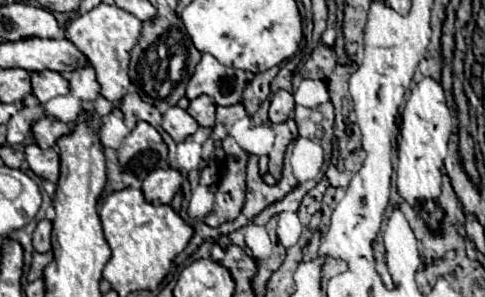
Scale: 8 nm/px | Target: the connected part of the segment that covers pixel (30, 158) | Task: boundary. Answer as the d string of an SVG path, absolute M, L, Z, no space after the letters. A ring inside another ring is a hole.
M28 145L26 147L26 161L38 177L48 179L52 183L58 181L60 159L58 159L56 149L40 149L38 145Z

